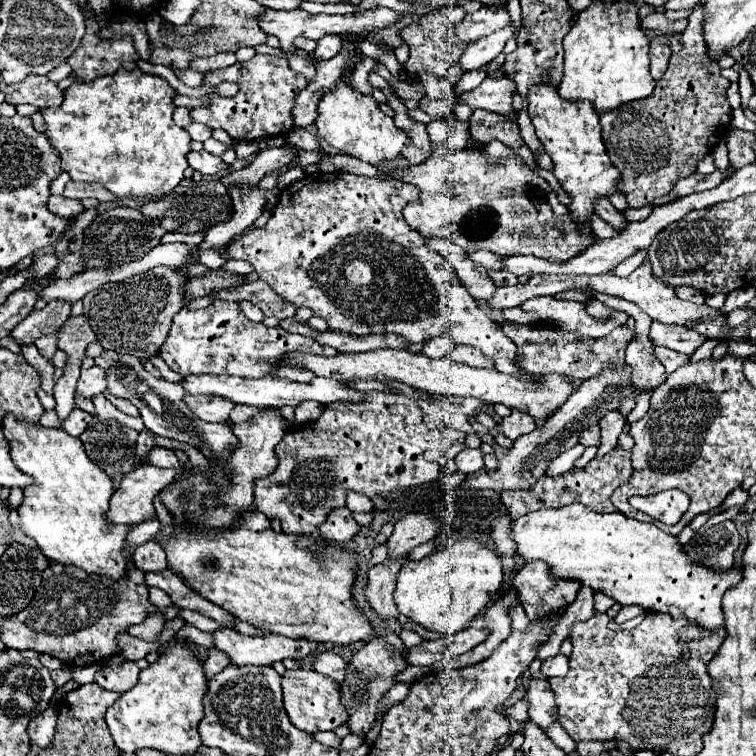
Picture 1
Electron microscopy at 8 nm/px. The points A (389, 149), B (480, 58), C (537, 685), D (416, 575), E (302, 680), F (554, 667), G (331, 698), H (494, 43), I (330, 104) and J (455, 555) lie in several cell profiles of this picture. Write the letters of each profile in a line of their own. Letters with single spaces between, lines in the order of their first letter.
A I
B H
C
D J
E G
F

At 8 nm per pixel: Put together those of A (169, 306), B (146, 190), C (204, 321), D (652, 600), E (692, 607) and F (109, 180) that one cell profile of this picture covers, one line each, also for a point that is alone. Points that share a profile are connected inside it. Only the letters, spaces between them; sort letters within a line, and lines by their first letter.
A
B F
C
D E

